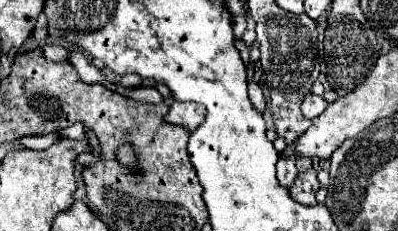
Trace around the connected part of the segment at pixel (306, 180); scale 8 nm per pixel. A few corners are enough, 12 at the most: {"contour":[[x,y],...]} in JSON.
{"contour":[[316,170],[298,174],[290,186],[290,198],[314,206]]}

